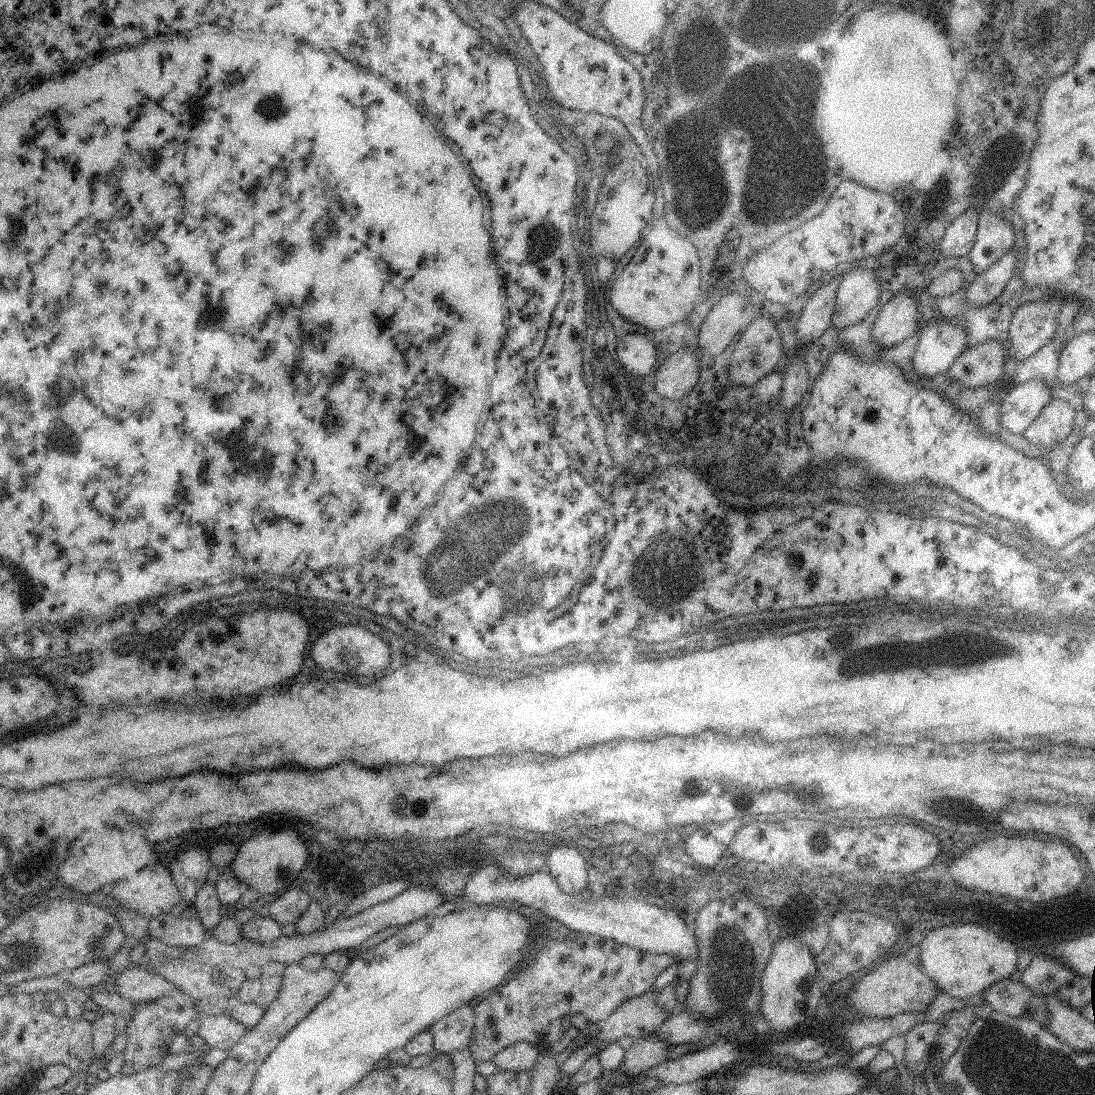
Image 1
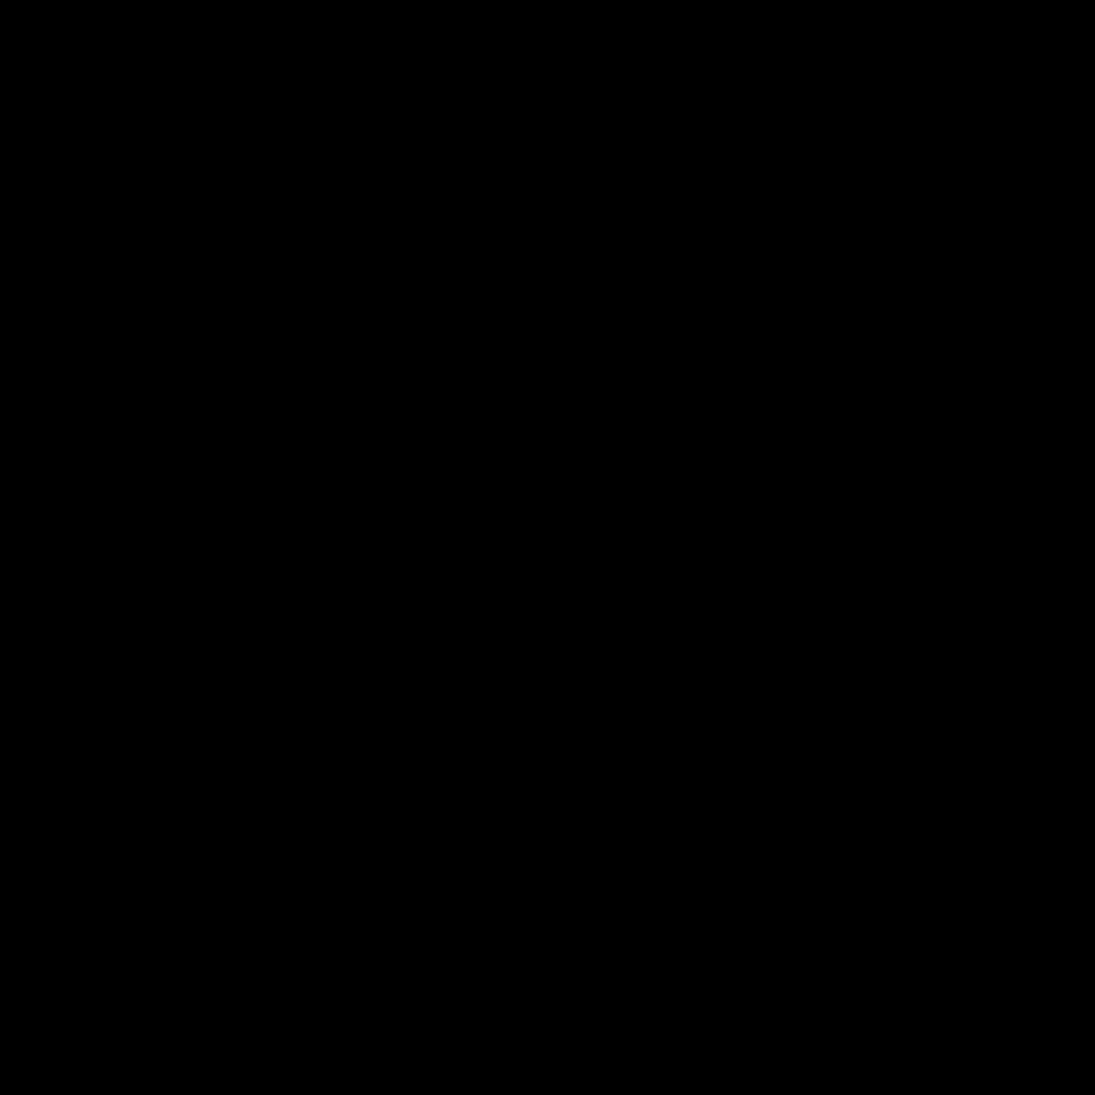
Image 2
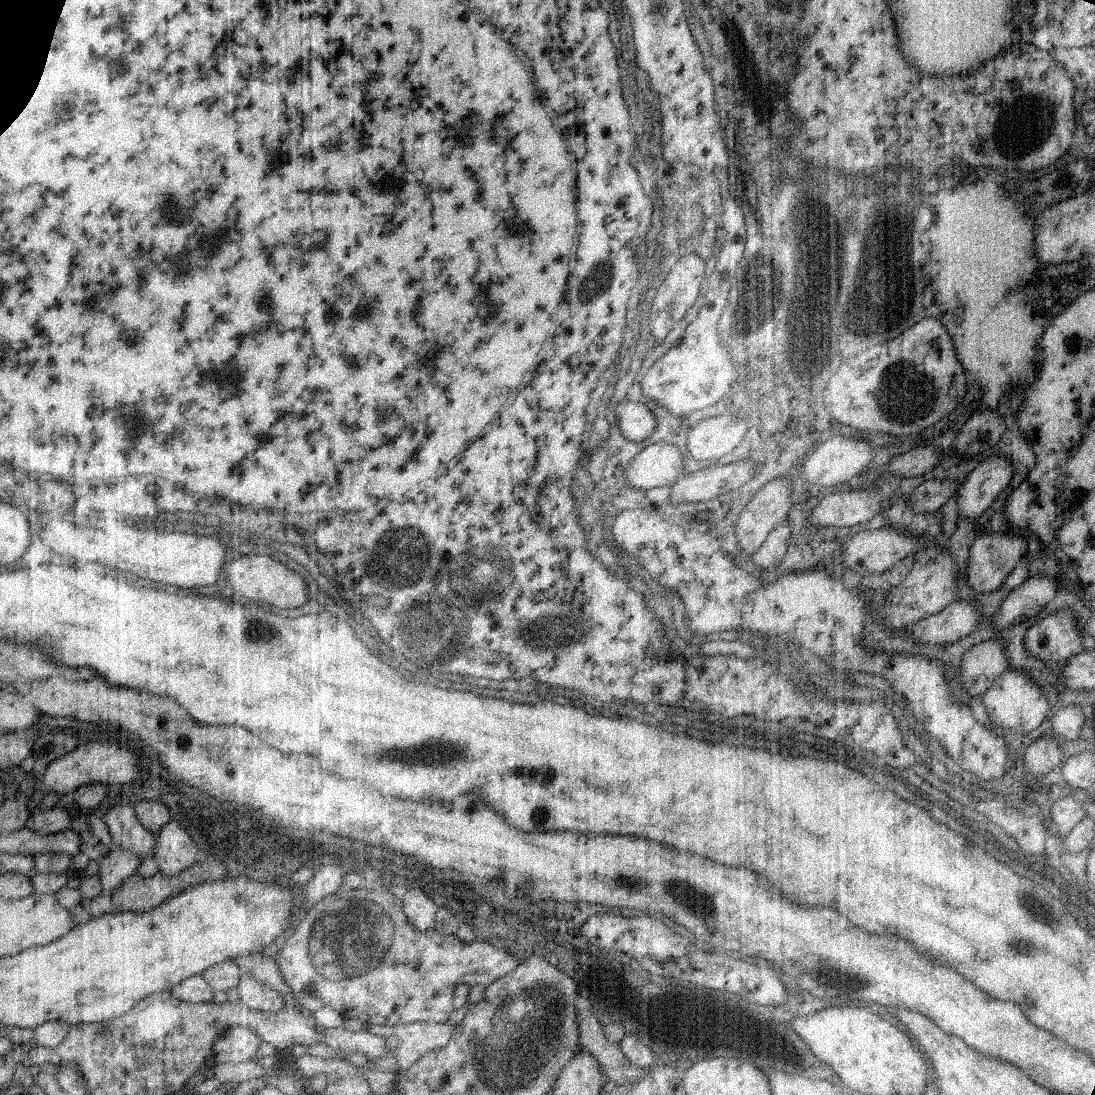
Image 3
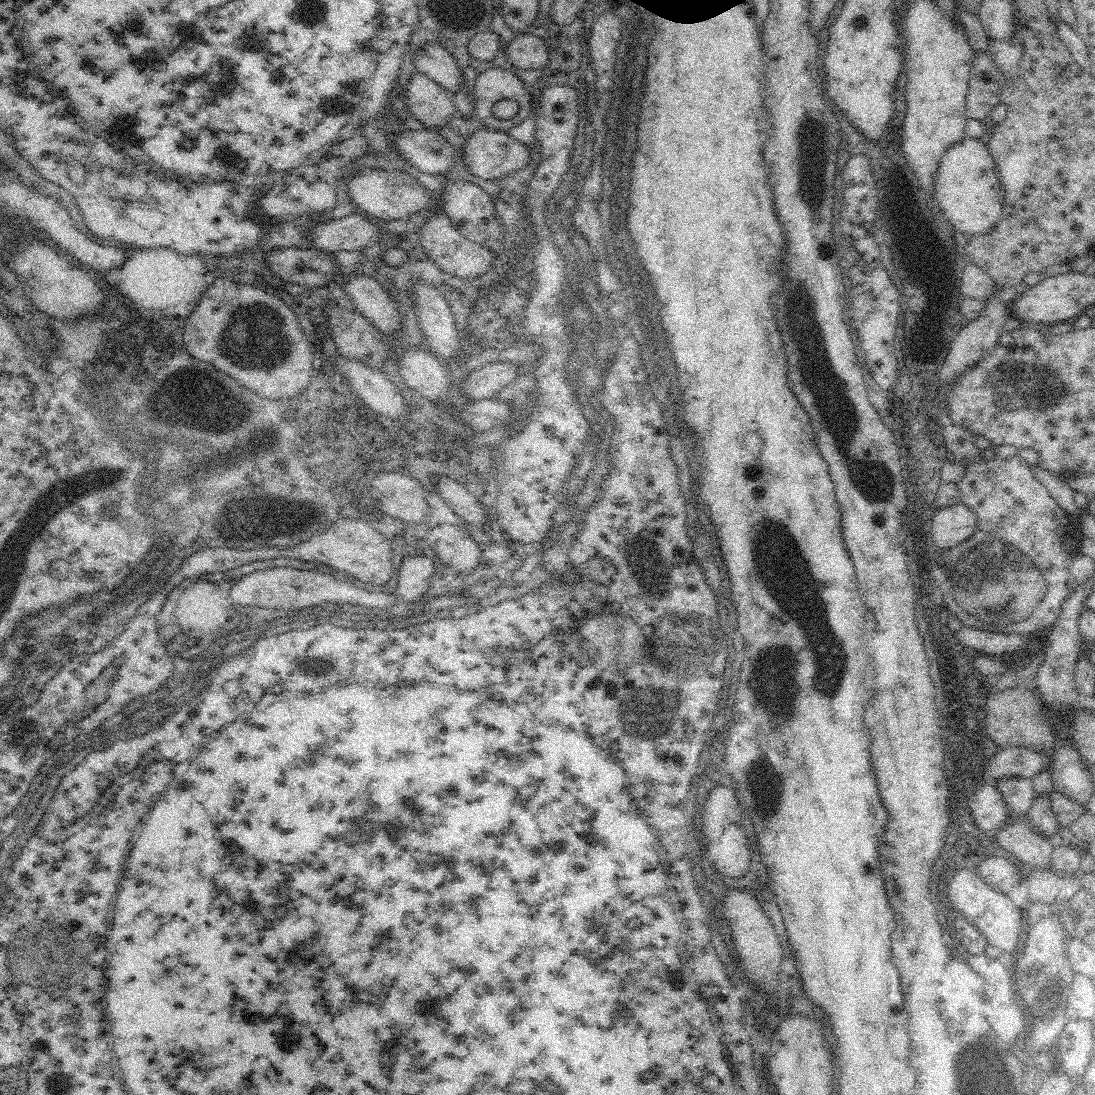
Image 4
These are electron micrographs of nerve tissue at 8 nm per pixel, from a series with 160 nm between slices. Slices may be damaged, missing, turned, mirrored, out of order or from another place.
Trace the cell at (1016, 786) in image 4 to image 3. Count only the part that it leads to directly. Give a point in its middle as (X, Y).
(125, 829)

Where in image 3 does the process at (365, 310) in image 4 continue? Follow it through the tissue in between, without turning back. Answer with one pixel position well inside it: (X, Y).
(932, 495)

